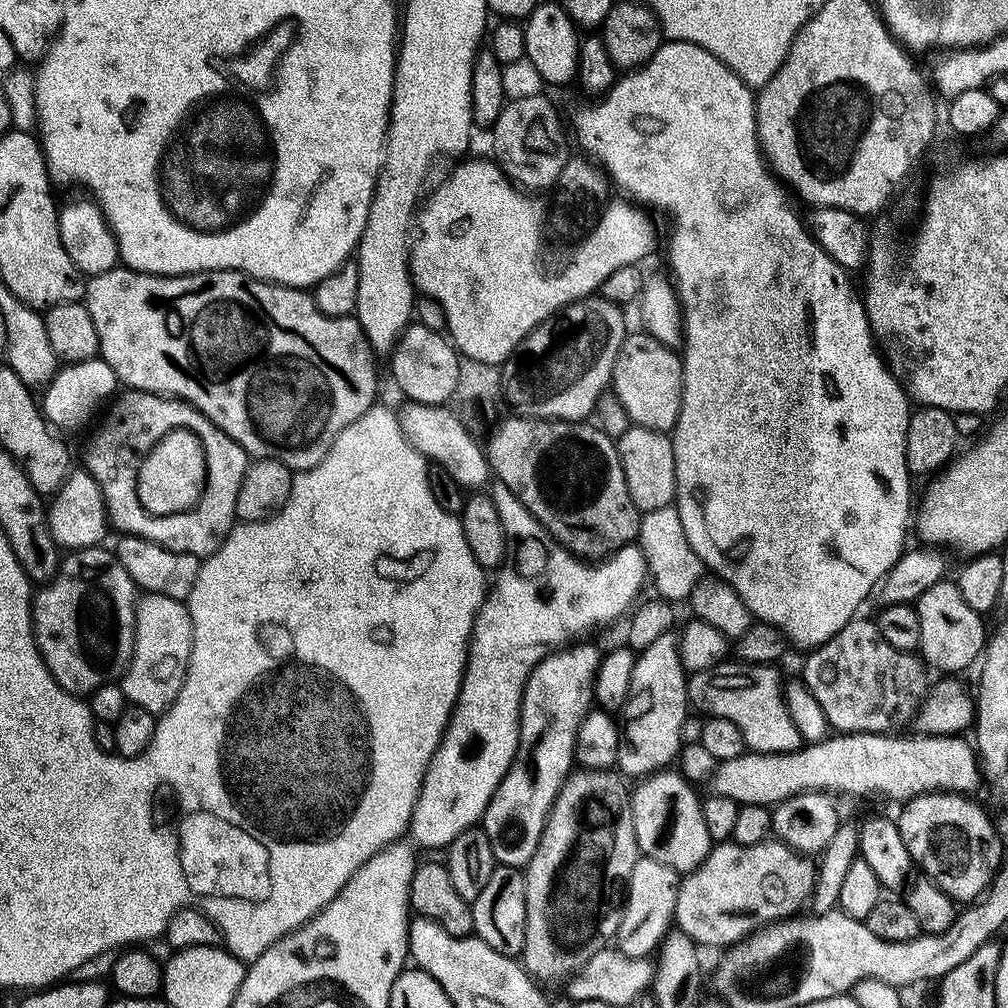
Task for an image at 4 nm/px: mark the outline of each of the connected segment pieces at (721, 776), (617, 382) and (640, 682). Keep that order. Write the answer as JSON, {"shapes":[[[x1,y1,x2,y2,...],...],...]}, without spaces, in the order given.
{"shapes":[[[850,732,847,734,832,734,826,740,819,740,817,744,805,743,794,752,754,752,746,750,738,758,721,760,716,765,716,771,710,777,711,791,718,796,734,798,736,803,742,804,762,804,765,806,775,806,781,800,789,800,791,796,797,796,799,792,827,792,837,794,836,792,849,792,852,796,885,796,888,800,900,800,907,802,913,796,921,796,924,792,959,792,961,794,972,794,979,784,982,784,982,769,978,763,978,753,971,743,968,744,963,739,963,735,955,736,925,736,915,734,916,736,896,736,900,734,881,734,878,732]],[[643,330,629,331,622,346,618,346,618,358,614,358,614,370,610,385,611,395,618,398,622,410,635,427,671,433,678,422,684,393,684,361,675,347,668,347,658,338]],[[675,631,662,634,637,655,630,690,632,695,624,703,619,721,620,745,616,768,625,777,643,778,667,769,671,765,668,763,679,757,682,726,690,715,688,676,680,660,680,641]]]}

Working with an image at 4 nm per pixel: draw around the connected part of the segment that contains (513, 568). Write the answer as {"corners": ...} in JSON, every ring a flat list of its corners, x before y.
{"corners":[[496,482,491,488,492,501,494,506,498,506,498,515,502,518,502,526,506,526,512,549,510,559,499,569,500,577,493,584,491,581,484,604,476,615,468,665,464,668,464,680,460,683,456,706,448,719,448,727,444,729,444,739,428,763,420,797,416,799,412,821,408,824,407,835,412,836,413,842,420,848,447,849,458,834,481,823,494,790,498,790,502,778,516,758,520,741,520,707,528,675,534,666,545,660,549,652,559,652,561,648,587,637,584,636,587,632,614,623,619,616,627,617,633,605,641,599,644,579,646,582,650,576,647,558,639,547,623,548,616,555,599,562,581,560,579,556,567,552,541,526,538,518,534,518,534,514,530,514,530,510,518,502,518,498,514,498,505,484]]}

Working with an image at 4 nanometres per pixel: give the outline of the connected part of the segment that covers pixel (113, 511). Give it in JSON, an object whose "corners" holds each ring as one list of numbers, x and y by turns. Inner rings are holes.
{"corners":[[124,390,107,408,104,421,97,426,96,433,89,438,88,445,84,448,82,468,95,478,102,490,111,527,115,531,117,528,117,533,146,538,175,552,185,552,201,558,213,556,228,537,232,525,237,523,238,490,250,463,248,452,184,400,156,396,153,392],[179,428,192,431,201,439,205,450,205,466,208,468,205,486,199,502,192,509,169,516,155,516,142,506,141,499,138,498,136,483,139,464,167,432]]}

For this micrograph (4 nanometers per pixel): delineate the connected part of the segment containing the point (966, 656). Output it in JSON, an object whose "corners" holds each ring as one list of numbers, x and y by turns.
{"corners":[[948,578,939,580,926,590,926,594,918,597,914,607,922,633,918,652,929,669,937,668,940,674,960,674,963,668,981,659,986,643,985,617,970,610,955,582]]}

